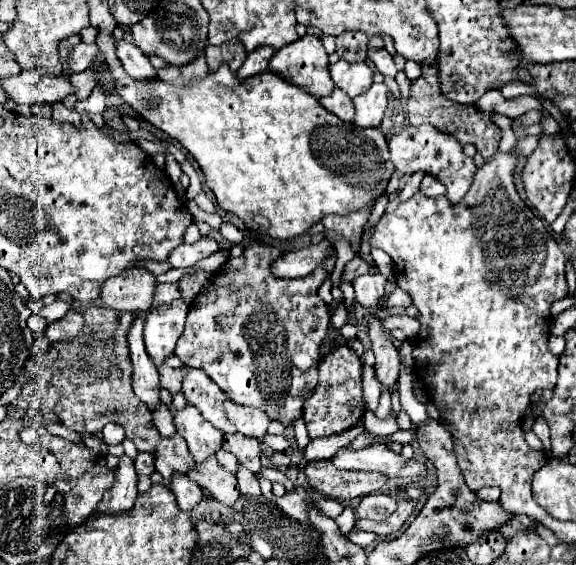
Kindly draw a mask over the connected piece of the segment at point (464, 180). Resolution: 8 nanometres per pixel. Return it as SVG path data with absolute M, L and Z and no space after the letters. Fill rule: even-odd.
M426 124L406 126L400 134L394 134L388 140L388 148L390 148L390 156L392 156L396 170L400 170L400 172L426 170L428 174L436 176L446 186L445 196L452 204L462 202L464 194L470 190L472 178L476 172L476 164L470 156L466 156L462 152L462 144L454 136L442 134L434 126L426 126Z

